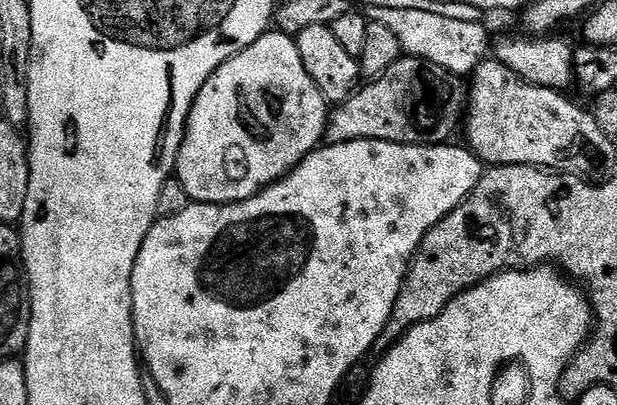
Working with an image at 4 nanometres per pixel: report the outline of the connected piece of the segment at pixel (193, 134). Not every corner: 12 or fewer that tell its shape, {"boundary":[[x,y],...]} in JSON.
{"boundary":[[280,32],[185,123],[193,202],[242,202],[322,145],[330,107]]}

